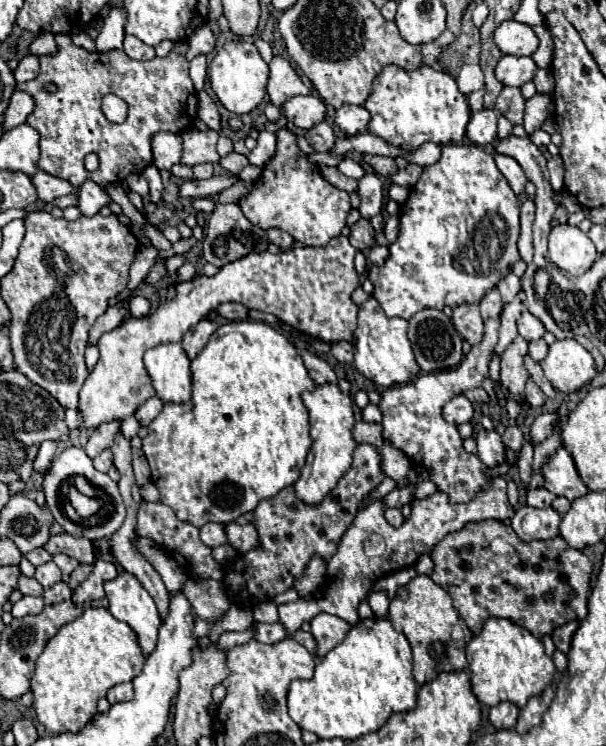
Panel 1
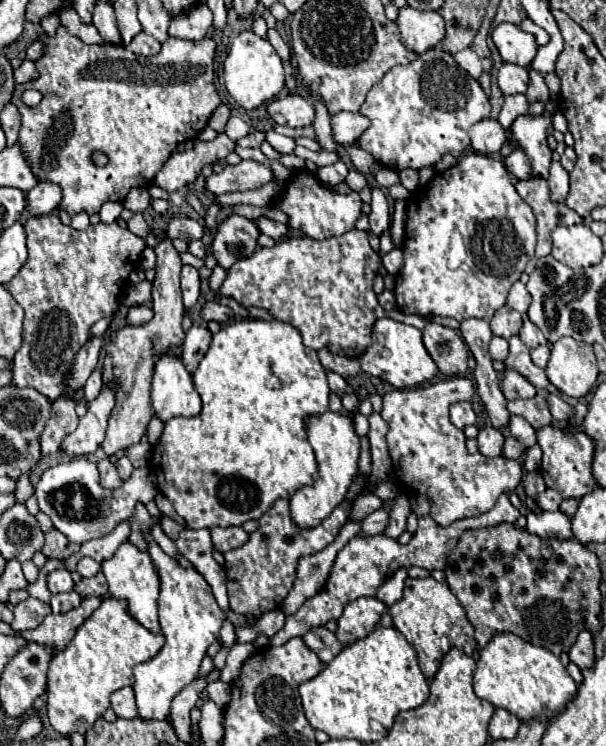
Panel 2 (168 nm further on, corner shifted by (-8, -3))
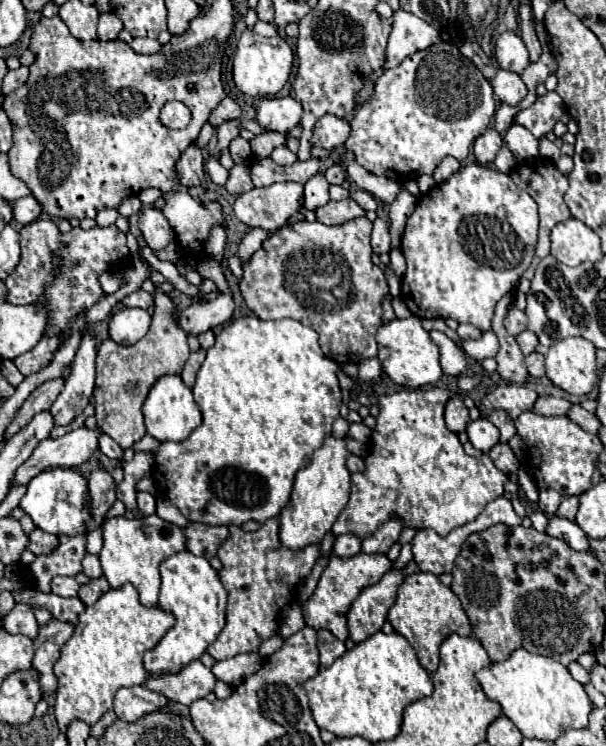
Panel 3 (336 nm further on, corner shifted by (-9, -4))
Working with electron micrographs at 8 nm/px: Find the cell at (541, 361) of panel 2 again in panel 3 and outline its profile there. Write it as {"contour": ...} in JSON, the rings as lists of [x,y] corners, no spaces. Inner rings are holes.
{"contour":[[[533,352],[525,358],[525,364],[527,364],[527,370],[529,370],[529,376],[533,378],[541,378],[545,374],[545,356],[539,354],[539,352]]]}

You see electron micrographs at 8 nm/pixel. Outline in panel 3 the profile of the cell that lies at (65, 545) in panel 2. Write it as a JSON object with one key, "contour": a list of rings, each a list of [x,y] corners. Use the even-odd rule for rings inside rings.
{"contour":[[[35,528],[29,534],[27,550],[31,550],[35,556],[39,556],[39,554],[49,554],[57,544],[59,544],[59,538],[55,534],[49,534],[49,532],[41,530],[41,528]]]}

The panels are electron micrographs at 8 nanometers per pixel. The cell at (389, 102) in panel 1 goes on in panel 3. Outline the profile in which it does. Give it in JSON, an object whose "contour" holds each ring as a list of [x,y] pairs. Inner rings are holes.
{"contour":[[[437,42],[425,50],[411,54],[397,68],[383,72],[383,76],[375,84],[371,102],[363,104],[357,110],[345,146],[355,154],[357,164],[365,170],[397,182],[405,182],[407,178],[417,174],[433,174],[433,170],[445,156],[465,160],[475,138],[489,128],[493,114],[493,90],[481,70],[469,58],[465,58],[455,44]]]}

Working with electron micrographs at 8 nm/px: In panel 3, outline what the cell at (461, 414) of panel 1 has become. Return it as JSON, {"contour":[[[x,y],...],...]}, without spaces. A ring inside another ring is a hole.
{"contour":[[[449,398],[447,406],[445,406],[445,422],[447,422],[447,428],[455,434],[463,432],[469,424],[469,410],[467,406],[463,404],[463,400],[459,398]]]}

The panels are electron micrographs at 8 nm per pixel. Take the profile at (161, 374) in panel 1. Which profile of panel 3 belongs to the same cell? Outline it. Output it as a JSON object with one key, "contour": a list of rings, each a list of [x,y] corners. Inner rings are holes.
{"contour":[[[163,376],[155,382],[143,404],[143,416],[147,434],[159,442],[183,442],[201,424],[201,412],[193,400],[193,392],[179,376]]]}

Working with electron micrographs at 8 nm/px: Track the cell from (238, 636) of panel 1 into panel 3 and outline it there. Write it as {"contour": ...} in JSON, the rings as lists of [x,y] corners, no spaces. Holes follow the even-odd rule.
{"contour":[[[145,686],[121,688],[115,694],[115,714],[123,722],[137,722],[145,714],[155,712],[167,704],[167,698],[147,690]]]}

